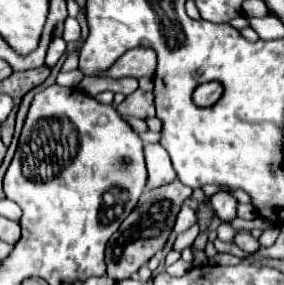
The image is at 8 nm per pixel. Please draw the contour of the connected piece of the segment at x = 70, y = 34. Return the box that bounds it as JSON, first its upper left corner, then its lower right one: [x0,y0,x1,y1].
[62,18,80,42]

